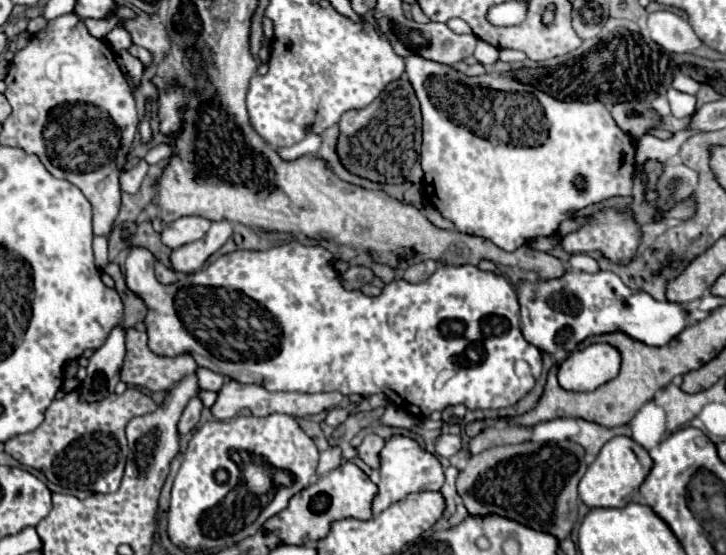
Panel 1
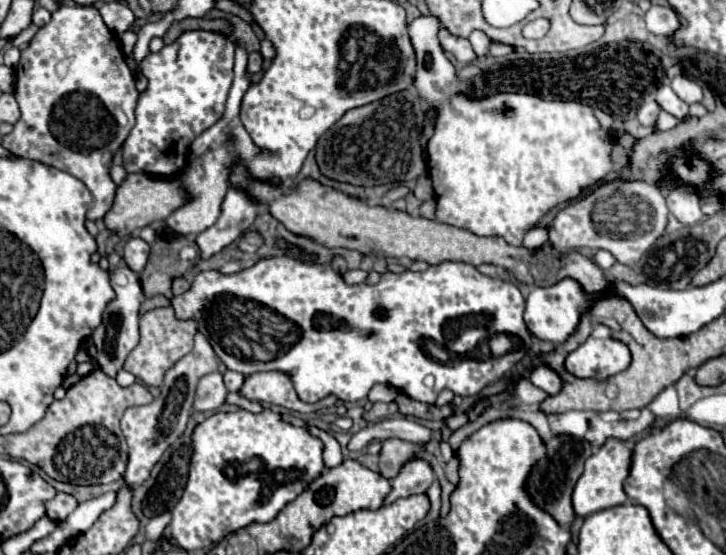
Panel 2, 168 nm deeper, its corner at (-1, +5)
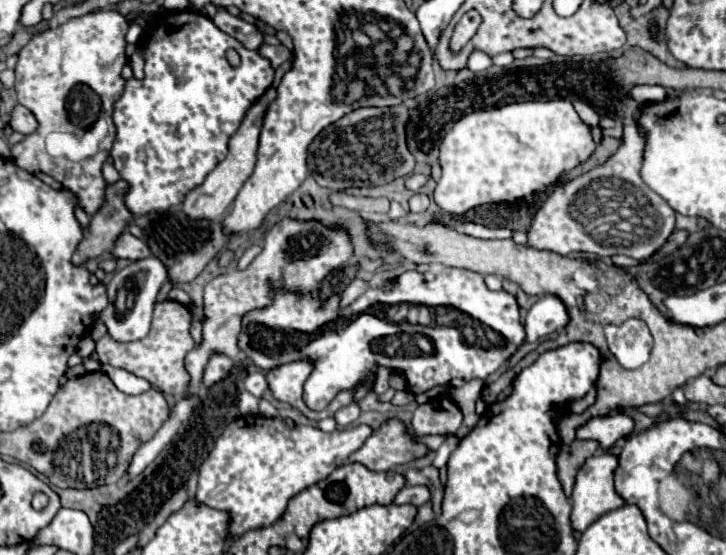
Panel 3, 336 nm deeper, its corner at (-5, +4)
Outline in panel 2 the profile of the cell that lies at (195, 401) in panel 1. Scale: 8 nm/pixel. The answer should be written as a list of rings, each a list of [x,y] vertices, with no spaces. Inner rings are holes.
[[[214,371],[198,381],[194,409],[200,413],[216,411],[224,403],[224,397],[226,397],[226,387],[222,383],[222,373]]]

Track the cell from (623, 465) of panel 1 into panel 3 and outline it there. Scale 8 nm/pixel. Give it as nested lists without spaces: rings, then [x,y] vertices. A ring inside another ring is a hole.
[[[594,454],[584,462],[576,476],[574,492],[570,496],[572,500],[572,528],[578,532],[584,532],[594,520],[598,520],[602,514],[612,512],[620,506],[624,506],[624,500],[616,496],[614,490],[614,470],[616,470],[616,456],[614,454]]]

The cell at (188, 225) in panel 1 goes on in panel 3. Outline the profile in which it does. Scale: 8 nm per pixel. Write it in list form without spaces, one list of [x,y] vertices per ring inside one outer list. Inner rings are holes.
[[[268,88],[264,92],[264,96],[260,96],[260,100],[256,100],[256,104],[250,108],[244,124],[238,128],[238,132],[232,136],[230,140],[230,148],[228,148],[228,156],[206,176],[204,184],[200,188],[194,188],[184,204],[182,210],[188,218],[206,218],[206,220],[222,220],[224,214],[228,212],[228,206],[232,204],[232,198],[236,198],[236,194],[240,192],[242,184],[248,180],[248,176],[252,174],[254,162],[256,162],[256,150],[258,150],[258,136],[260,136],[260,126],[264,122],[266,110],[268,106],[276,100],[276,88]]]

